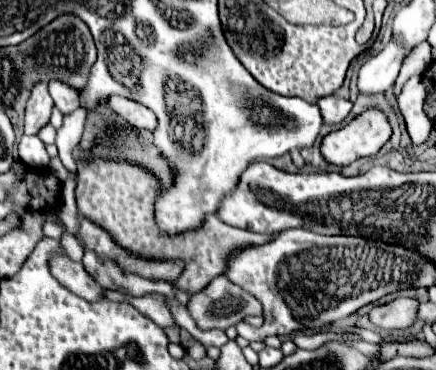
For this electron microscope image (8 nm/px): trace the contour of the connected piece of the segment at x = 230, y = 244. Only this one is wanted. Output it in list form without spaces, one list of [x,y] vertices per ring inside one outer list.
[[[91,158],[76,160],[77,164],[77,206],[79,214],[89,218],[91,222],[99,224],[101,228],[109,230],[111,236],[127,250],[149,256],[149,258],[181,258],[187,266],[179,276],[179,290],[197,294],[203,290],[213,278],[225,274],[227,260],[233,252],[239,252],[247,246],[267,244],[275,238],[275,234],[253,234],[245,230],[237,230],[233,226],[223,224],[215,214],[207,214],[203,224],[197,230],[187,230],[177,236],[163,236],[155,222],[155,198],[161,192],[159,180],[145,170],[143,166],[131,164],[127,160],[109,158]]]

